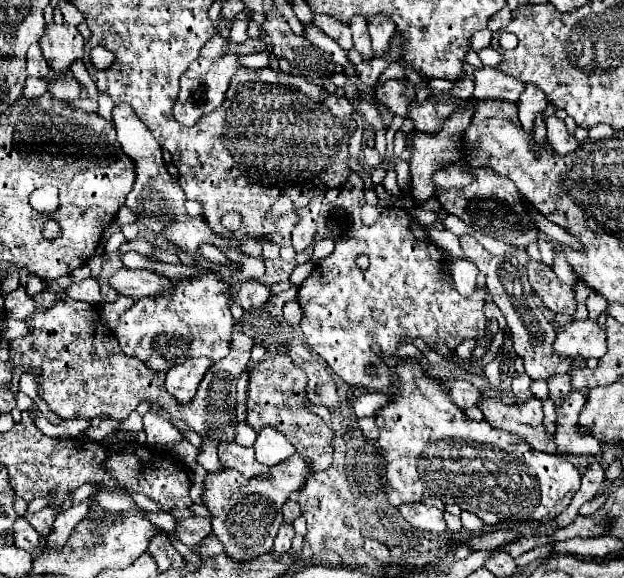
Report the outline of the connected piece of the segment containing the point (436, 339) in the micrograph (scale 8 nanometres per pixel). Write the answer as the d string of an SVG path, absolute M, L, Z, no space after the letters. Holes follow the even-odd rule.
M404 210L382 212L382 216L370 228L362 228L362 230L366 230L366 234L356 234L344 242L338 242L334 252L322 258L314 266L312 274L300 284L298 288L298 302L302 306L300 330L304 334L306 346L312 352L320 354L340 380L370 392L390 392L394 374L392 368L384 364L384 358L396 356L394 352L404 342L418 338L426 344L448 346L450 350L456 350L464 340L474 338L480 342L486 336L488 322L482 310L486 302L486 290L478 288L470 298L462 298L452 284L444 284L442 274L444 274L446 254L428 238L424 228ZM362 254L370 258L370 266L366 270L360 270L356 266L356 258ZM372 338L376 338L380 344L382 350L380 356L370 350ZM366 362L382 366L382 378L374 378L374 380L366 378L364 374Z

